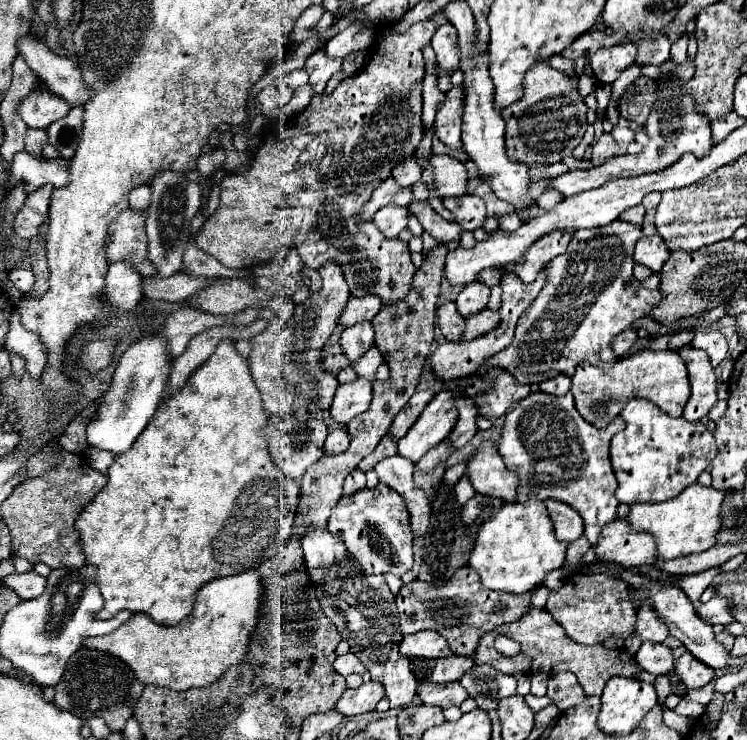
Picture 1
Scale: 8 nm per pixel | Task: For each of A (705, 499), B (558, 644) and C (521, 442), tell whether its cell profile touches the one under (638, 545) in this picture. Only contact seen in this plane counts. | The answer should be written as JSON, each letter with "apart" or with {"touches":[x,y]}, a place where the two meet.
{"A":{"touches":[647,532]},"B":"apart","C":{"touches":[602,530]}}

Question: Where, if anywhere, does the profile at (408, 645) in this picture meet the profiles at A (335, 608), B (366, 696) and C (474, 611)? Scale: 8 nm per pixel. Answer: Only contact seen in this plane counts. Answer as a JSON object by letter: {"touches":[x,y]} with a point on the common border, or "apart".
{"A":{"touches":[400,652]},"B":"apart","C":{"touches":[438,633]}}

